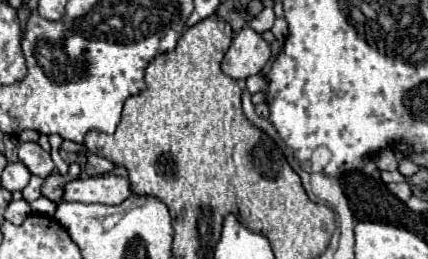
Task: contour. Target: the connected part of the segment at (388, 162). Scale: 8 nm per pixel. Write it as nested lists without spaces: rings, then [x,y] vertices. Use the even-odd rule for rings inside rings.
[[[382,150],[376,158],[376,165],[379,170],[394,171],[398,168],[398,160],[391,150]]]

